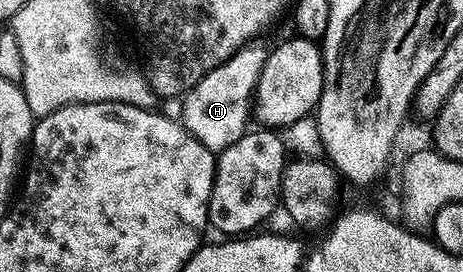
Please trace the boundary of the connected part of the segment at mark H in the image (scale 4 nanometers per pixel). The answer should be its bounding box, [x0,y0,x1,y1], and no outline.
[179,42,269,153]

